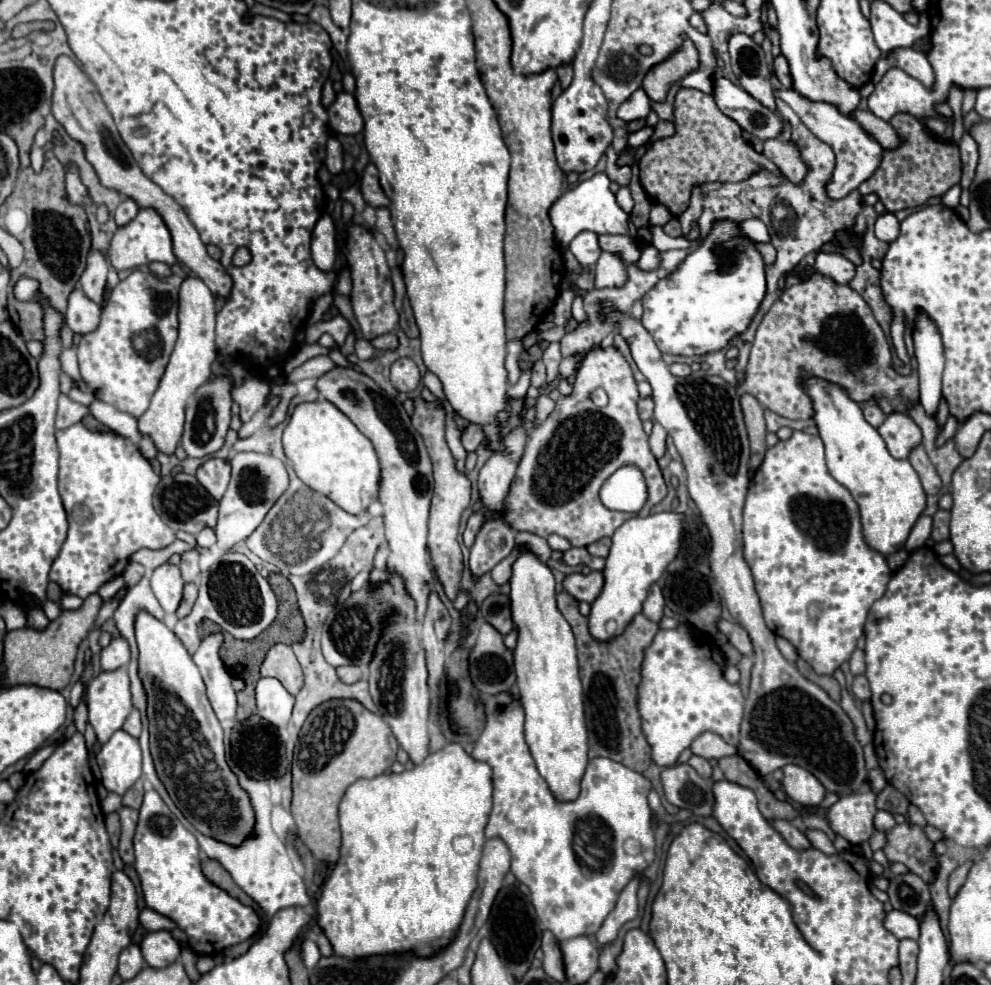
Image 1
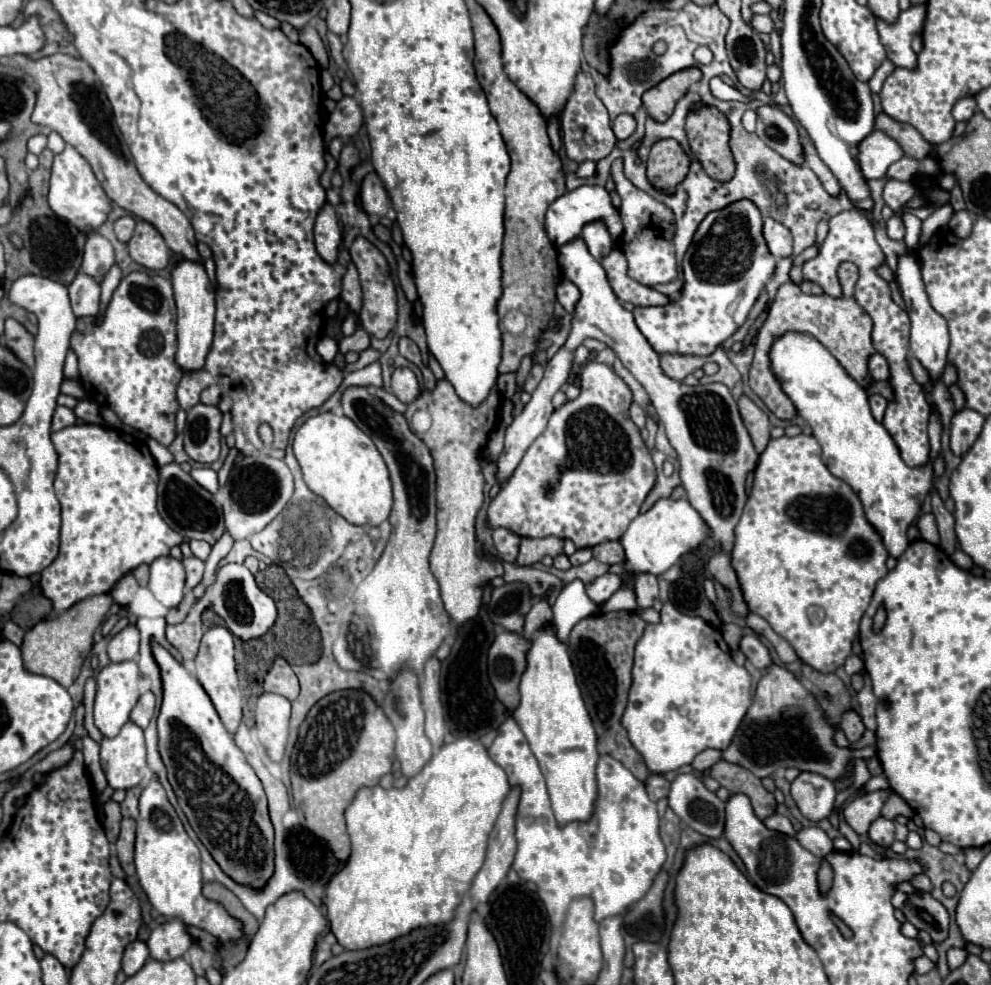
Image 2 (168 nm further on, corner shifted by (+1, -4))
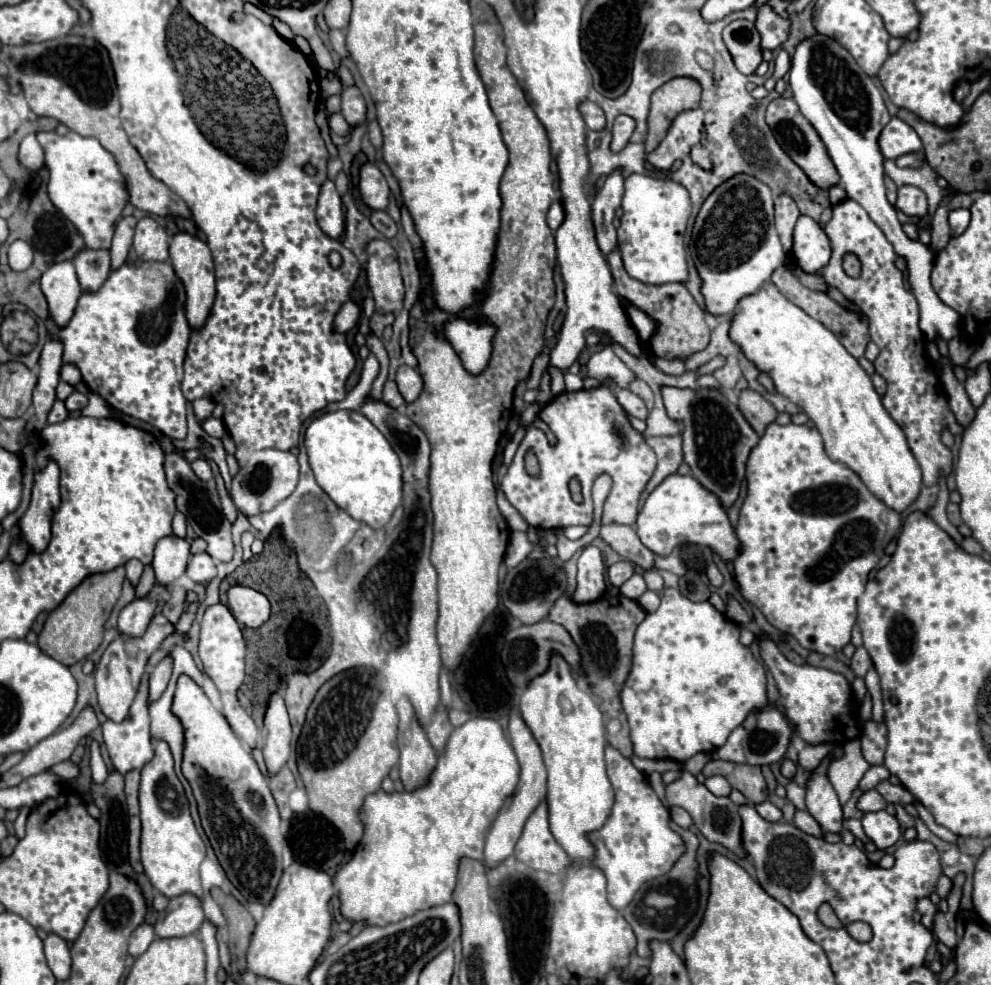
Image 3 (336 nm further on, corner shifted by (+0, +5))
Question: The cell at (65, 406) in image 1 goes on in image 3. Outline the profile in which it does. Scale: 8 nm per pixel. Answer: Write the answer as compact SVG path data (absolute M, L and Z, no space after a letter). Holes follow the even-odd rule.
M56 401L54 403L54 407L52 407L52 411L48 413L48 423L60 423L60 421L64 421L68 417L68 409L64 407L64 401Z

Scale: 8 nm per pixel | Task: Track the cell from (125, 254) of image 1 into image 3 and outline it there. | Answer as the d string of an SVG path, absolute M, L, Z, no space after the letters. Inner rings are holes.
M142 217L134 233L134 251L144 261L166 261L168 259L168 235L164 227L152 219Z

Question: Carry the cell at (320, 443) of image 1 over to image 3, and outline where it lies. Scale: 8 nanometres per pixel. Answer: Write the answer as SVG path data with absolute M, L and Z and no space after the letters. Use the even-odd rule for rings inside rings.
M358 411L322 413L308 425L304 433L304 445L306 445L308 461L318 485L328 493L328 497L340 509L344 509L356 521L368 523L372 529L380 529L390 521L394 509L402 501L402 467L400 467L398 455L394 453L386 437L362 413Z

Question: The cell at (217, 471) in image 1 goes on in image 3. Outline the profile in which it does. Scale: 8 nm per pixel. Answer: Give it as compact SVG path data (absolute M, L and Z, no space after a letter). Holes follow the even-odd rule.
M196 459L196 461L192 461L190 465L192 465L194 473L196 473L202 481L210 481L210 479L212 479L212 469L210 469L210 465L208 465L206 459Z

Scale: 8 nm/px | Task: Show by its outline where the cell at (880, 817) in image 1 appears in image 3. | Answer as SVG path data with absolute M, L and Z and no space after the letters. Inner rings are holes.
M888 811L866 813L862 817L862 825L864 825L864 833L876 843L878 849L886 849L894 845L902 835L898 819Z

